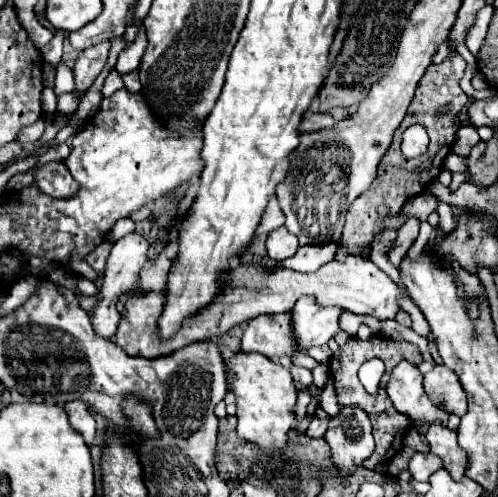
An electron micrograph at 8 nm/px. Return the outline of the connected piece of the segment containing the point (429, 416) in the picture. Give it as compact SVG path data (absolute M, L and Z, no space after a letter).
M399 361L395 365L387 385L387 395L395 409L409 415L411 421L421 421L425 425L441 421L445 425L449 419L447 411L441 411L441 407L429 403L429 395L425 395L423 389L423 375L419 367L409 361Z

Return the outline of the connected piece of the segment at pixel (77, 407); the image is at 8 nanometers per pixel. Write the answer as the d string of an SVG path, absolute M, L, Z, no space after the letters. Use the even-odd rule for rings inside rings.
M77 401L67 403L67 405L65 405L65 411L69 413L71 427L73 427L77 433L81 433L81 437L85 439L87 445L91 445L93 439L95 439L95 419L93 419L93 415L87 411L85 403L77 403Z

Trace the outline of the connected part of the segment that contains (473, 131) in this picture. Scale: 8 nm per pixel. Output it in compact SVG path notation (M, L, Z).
M466 125L457 131L456 143L460 148L455 147L455 142L451 146L451 151L459 156L468 156L472 147L480 141L477 129L472 125Z

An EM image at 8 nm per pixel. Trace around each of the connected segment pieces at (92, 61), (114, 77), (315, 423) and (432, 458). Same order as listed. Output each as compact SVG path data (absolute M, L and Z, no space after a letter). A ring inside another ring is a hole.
M105 41L105 43L93 45L79 53L75 67L73 67L75 85L79 91L89 89L91 83L97 79L97 75L103 71L103 67L107 65L107 59L109 59L109 49L111 49L111 43Z
M111 71L103 83L103 89L101 89L101 95L107 97L107 95L113 95L119 87L123 87L123 81L121 81L121 75L117 71Z
M313 417L305 435L309 435L309 437L323 437L323 435L325 435L325 431L327 431L327 427L329 427L329 419Z
M415 453L409 463L409 473L415 477L415 481L427 481L431 473L441 469L441 459L433 453Z

